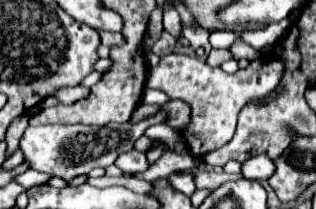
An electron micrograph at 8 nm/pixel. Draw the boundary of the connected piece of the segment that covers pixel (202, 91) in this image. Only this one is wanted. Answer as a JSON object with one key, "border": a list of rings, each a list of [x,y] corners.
{"border":[[[172,53],[172,55],[160,57],[160,63],[156,67],[148,69],[146,87],[160,89],[168,97],[182,99],[190,105],[192,117],[190,117],[190,123],[184,129],[180,129],[180,135],[182,135],[190,155],[202,157],[232,139],[232,135],[236,131],[238,111],[242,111],[242,107],[246,107],[246,103],[258,101],[264,95],[268,95],[280,83],[282,71],[284,71],[284,67],[282,67],[282,63],[278,63],[278,59],[262,57],[262,59],[254,59],[246,69],[240,69],[234,75],[228,75],[218,67],[216,69],[208,67],[200,59]]]}

